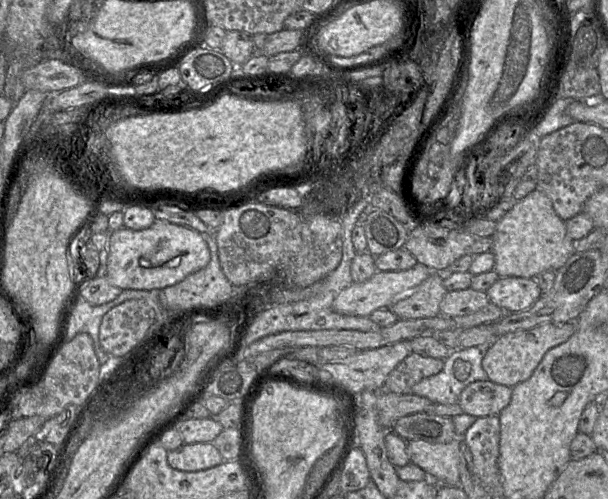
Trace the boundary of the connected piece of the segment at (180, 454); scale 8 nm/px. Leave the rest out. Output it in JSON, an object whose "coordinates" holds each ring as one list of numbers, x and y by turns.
{"coordinates":[[212,442,183,444,168,452,167,461,172,468,184,472,206,470,224,462]]}

